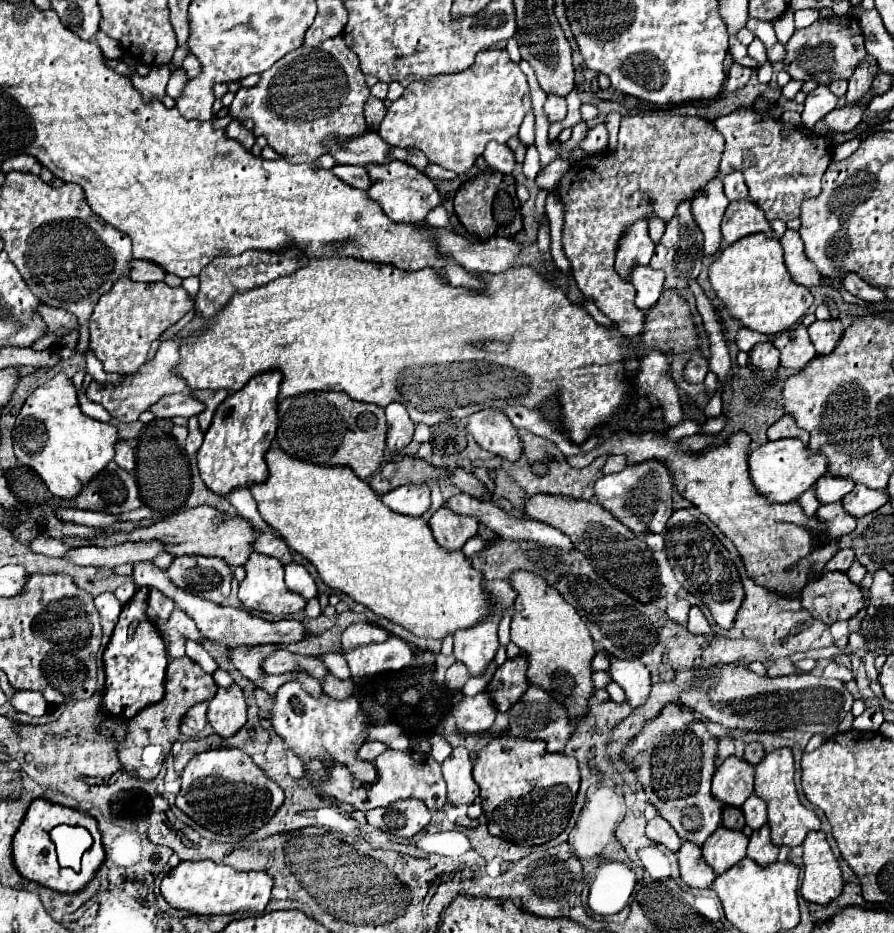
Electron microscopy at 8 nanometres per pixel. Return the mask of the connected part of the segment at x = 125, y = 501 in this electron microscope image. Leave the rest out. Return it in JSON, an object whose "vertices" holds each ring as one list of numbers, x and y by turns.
{"vertices":[[109,462,83,490,73,498,75,508,83,510,105,510,109,514,125,514,143,506,135,476,115,462]]}

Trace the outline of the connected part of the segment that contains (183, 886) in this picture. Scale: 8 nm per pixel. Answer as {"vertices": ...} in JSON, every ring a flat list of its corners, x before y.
{"vertices":[[211,860,181,862,161,882,161,894,171,908,199,916,257,912,261,914,271,898,273,878,265,872,239,872,231,866,219,866]]}

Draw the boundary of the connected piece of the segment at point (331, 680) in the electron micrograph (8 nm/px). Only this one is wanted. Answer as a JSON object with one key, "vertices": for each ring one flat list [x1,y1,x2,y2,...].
{"vertices":[[329,674,322,683,324,692,334,699,343,700,353,694,354,684,351,678,339,679]]}

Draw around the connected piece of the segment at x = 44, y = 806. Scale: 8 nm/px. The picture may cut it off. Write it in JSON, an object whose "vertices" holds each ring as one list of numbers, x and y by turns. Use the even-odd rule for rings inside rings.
{"vertices":[[33,800,19,830,15,832,13,836,13,864,17,868,17,872,31,880,31,882,37,882,45,888,51,888,51,890,57,890,57,892,79,892,83,890,83,886,87,886,87,882,91,882,91,878,95,878,97,870,101,868,103,860,105,860,105,850,103,850,103,844,101,844,101,836,99,836,99,830,97,830,97,822,95,818,79,812,79,810,73,810,73,808,65,808,65,806,59,806,59,804,49,804,45,800],[67,822,69,826,83,826,91,832,93,836,93,846,83,854,83,860,81,860,81,872,73,872,73,870,67,870,67,868,61,868,59,862,57,862,57,854,55,854,55,846,53,842,49,840,49,830]]}

